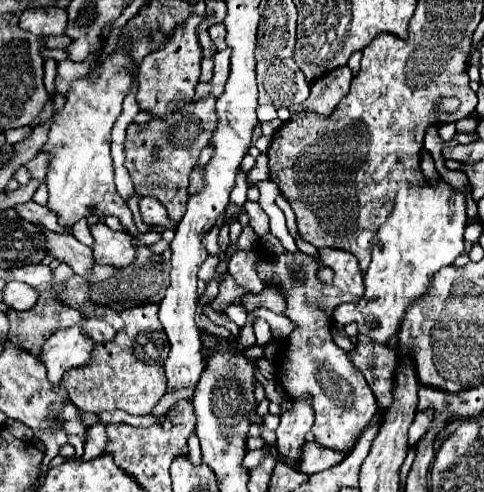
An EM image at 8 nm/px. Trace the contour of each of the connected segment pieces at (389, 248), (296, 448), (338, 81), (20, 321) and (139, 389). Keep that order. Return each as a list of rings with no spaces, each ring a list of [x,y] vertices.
[[[425,184],[397,192],[395,208],[373,238],[371,262],[363,276],[365,294],[353,310],[361,336],[371,338],[371,342],[379,346],[397,336],[407,308],[427,292],[431,276],[463,254],[465,226],[465,194],[453,190],[449,184]]]
[[[299,396],[299,400],[291,400],[291,404],[293,408],[281,414],[281,424],[275,434],[279,456],[295,468],[301,446],[305,442],[305,434],[315,422],[315,412],[311,408],[311,396]]]
[[[349,66],[337,68],[335,72],[327,72],[327,76],[321,76],[319,80],[313,80],[311,84],[311,96],[307,102],[299,106],[291,106],[291,114],[307,110],[307,112],[317,112],[323,116],[329,116],[333,108],[339,104],[339,100],[349,92],[349,84],[353,80],[353,74]]]
[[[61,282],[61,284],[57,284],[57,286],[51,286],[51,288],[45,288],[45,290],[39,294],[39,302],[37,302],[35,308],[25,310],[25,312],[13,310],[13,312],[7,314],[7,316],[9,316],[9,322],[11,322],[11,326],[9,326],[9,340],[11,340],[13,344],[17,344],[19,348],[23,346],[25,350],[29,350],[29,352],[35,354],[37,358],[41,358],[41,348],[43,348],[45,340],[47,340],[55,330],[59,330],[59,328],[69,328],[69,326],[73,326],[73,324],[77,324],[77,322],[81,320],[81,318],[79,318],[81,312],[79,312],[77,308],[71,308],[71,306],[67,306],[67,304],[63,304],[61,300],[55,298],[55,294],[63,292],[63,288],[65,288],[65,282]]]
[[[143,304],[143,306],[123,310],[121,318],[125,320],[125,328],[121,332],[117,332],[115,340],[95,344],[95,350],[91,354],[89,364],[73,368],[73,370],[63,374],[61,388],[65,388],[69,392],[71,402],[79,410],[93,412],[93,414],[123,410],[123,412],[135,414],[135,416],[143,416],[143,414],[153,412],[153,408],[157,406],[157,402],[161,400],[161,396],[167,390],[167,378],[163,372],[163,364],[167,358],[167,336],[163,332],[163,326],[157,320],[157,310],[159,310],[157,304]]]

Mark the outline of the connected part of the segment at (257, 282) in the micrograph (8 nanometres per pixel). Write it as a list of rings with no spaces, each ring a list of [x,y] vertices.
[[[238,249],[227,267],[237,284],[252,294],[259,294],[264,288],[256,270],[256,264],[260,260],[261,256],[255,250]]]

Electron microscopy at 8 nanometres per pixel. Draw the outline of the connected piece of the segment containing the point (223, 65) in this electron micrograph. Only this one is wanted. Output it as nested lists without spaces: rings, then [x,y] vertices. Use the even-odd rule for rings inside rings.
[[[231,48],[223,50],[223,52],[217,52],[215,54],[215,68],[213,68],[213,88],[211,88],[211,94],[219,96],[225,88],[225,82],[227,82],[227,76],[229,76],[229,58],[231,58]]]

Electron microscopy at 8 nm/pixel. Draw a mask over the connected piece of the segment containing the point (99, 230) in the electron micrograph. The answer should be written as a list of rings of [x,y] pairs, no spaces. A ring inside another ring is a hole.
[[[99,222],[91,226],[91,234],[95,238],[93,244],[95,264],[129,266],[135,260],[135,244],[129,232],[111,230],[107,224]]]

